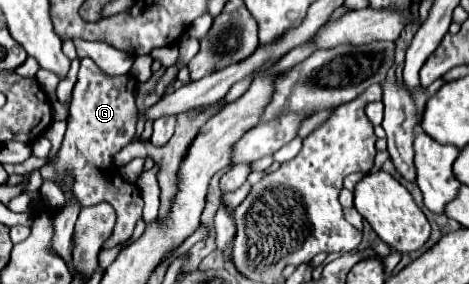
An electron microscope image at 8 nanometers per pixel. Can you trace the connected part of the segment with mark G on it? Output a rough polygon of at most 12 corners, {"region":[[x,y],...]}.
{"region":[[81,59],[67,133],[43,179],[75,177],[81,205],[117,211],[105,249],[143,211],[113,155],[133,141],[137,79]]}

